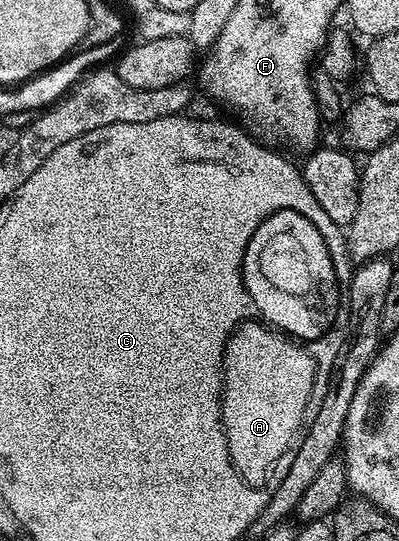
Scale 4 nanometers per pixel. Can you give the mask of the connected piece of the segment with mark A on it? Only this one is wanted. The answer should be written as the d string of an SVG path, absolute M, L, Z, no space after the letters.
M248 319L236 328L223 353L223 430L237 475L241 475L249 487L262 489L268 484L267 480L272 480L281 455L296 444L304 428L305 403L309 403L315 382L315 358L290 336L266 324L253 322Z

